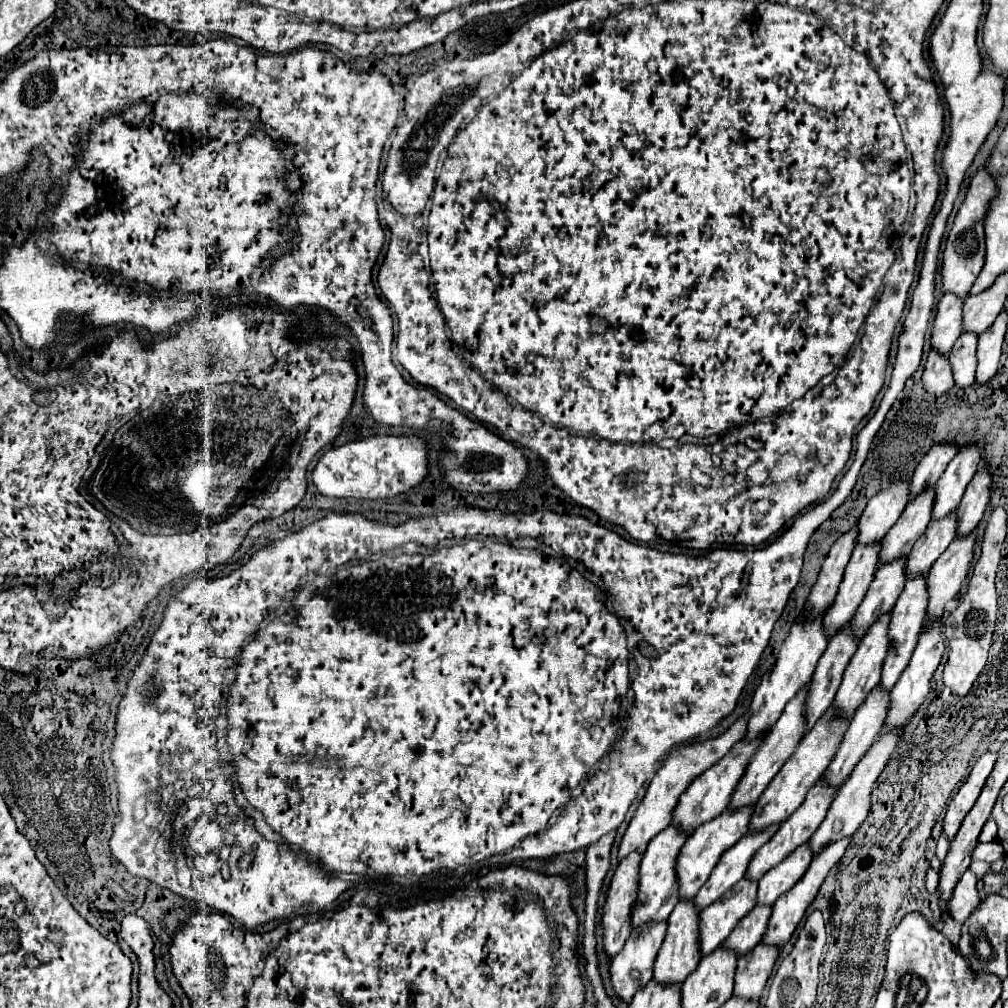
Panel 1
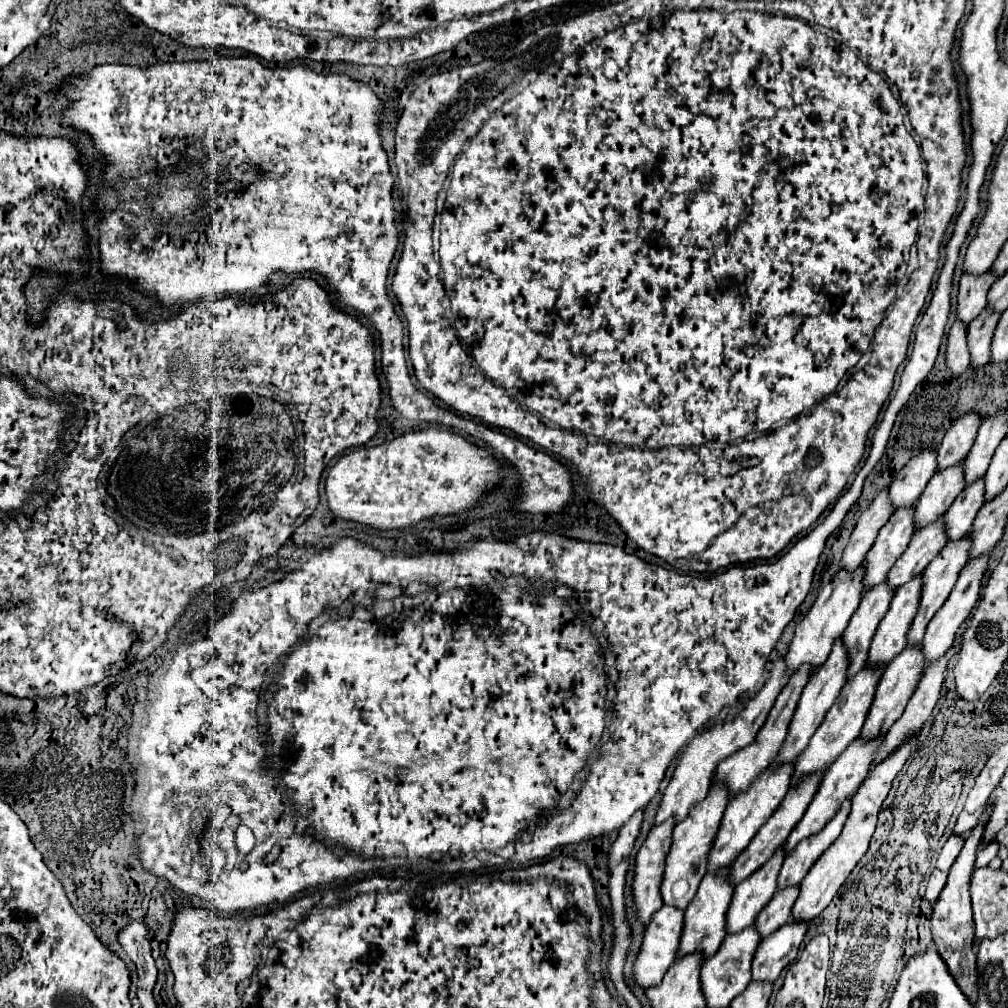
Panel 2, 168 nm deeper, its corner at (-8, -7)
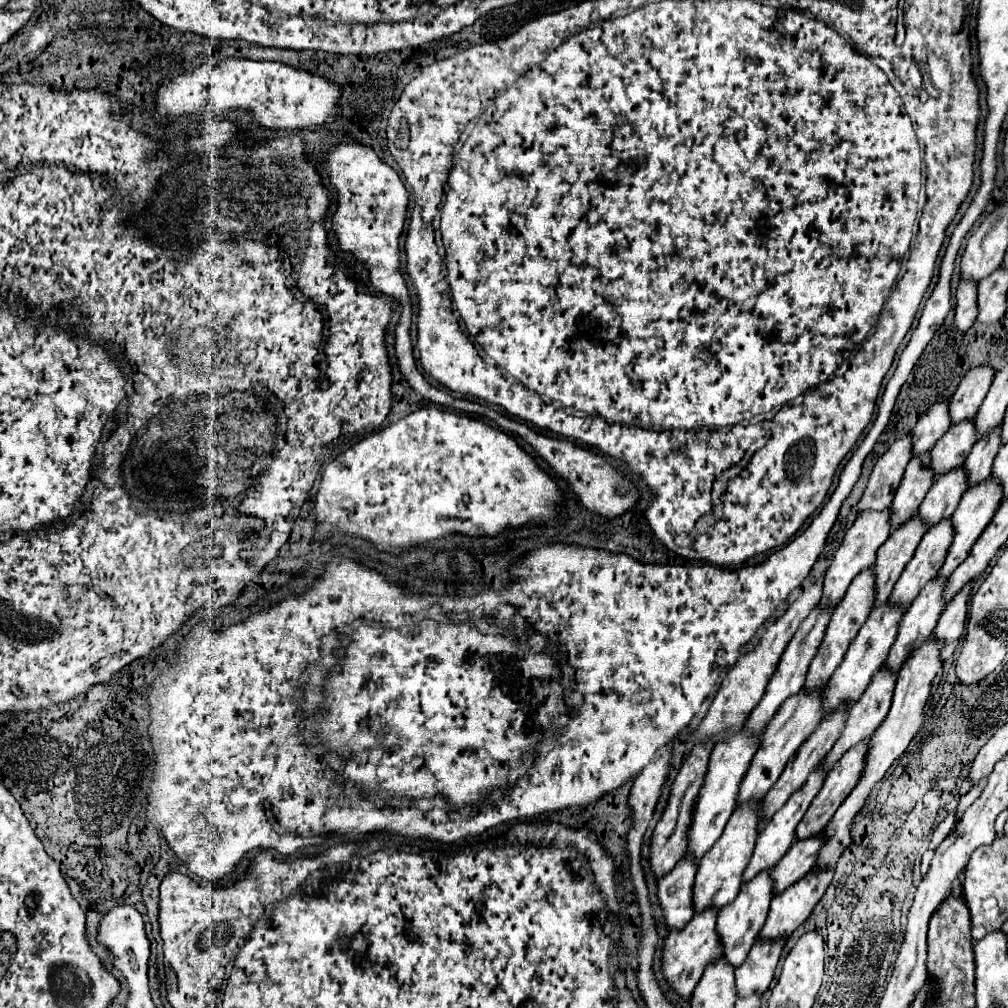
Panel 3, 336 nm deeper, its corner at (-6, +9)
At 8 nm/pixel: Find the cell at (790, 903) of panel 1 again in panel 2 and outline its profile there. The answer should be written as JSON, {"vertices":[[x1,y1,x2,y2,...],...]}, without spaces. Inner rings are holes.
{"vertices":[[911,738,903,748,899,748,899,752,891,754,883,764,877,764,867,778,863,780,861,788,857,790,857,794,851,798,851,814,845,822,845,828,841,832,841,836,831,844,831,848,813,864,811,872,803,878,803,884,799,886,801,892,793,904,793,914,791,920,793,922,811,922,813,918,817,918,833,900,833,896,837,894,837,890,841,888,841,884,847,880,847,876,851,874,851,870,857,866,857,862,863,858,863,854,869,848,869,840,875,832,875,824,877,824,877,814,881,810,883,800,887,798,889,790,891,790,891,782,897,776,897,772,903,768,903,764,909,760,917,750,917,738]]}

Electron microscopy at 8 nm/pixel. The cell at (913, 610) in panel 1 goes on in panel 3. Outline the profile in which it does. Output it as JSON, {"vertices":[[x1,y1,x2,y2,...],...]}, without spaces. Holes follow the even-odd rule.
{"vertices":[[989,476,987,480,981,480,981,482,977,482,977,484,973,484,973,486,963,494,963,498,961,498,961,502,959,502,955,514,953,514,955,538,953,538,951,550,949,550,947,558,945,558,945,564,943,564,943,568,939,570,939,576,949,576,949,574,969,556,973,544,975,544,977,538,981,536,981,532,987,528,987,524,993,520,997,508,1001,506,1001,494,1003,494,1003,486,1001,486,1001,482,999,482,997,478,993,480,993,476]]}

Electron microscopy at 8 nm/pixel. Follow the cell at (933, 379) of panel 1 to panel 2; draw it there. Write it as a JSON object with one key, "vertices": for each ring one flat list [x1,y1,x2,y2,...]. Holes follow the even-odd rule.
{"vertices":[[953,324,947,334,947,350,945,350,945,362,947,370,953,378,959,378,969,368,969,356,967,356,967,342,965,342,967,328,961,324]]}

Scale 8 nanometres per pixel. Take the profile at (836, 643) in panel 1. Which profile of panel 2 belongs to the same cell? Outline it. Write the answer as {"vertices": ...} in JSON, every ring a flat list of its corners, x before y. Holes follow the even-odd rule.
{"vertices":[[887,582,875,586,869,590,869,594,863,596,855,616,851,618,847,630,843,632,843,644,847,648,849,656,849,668,847,668,847,680,859,672,867,660,871,638,877,630,877,624,889,610,889,602,893,598,891,588,887,588]]}

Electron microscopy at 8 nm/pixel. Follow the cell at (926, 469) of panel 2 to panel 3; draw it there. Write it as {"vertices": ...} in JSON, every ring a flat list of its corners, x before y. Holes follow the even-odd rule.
{"vertices":[[941,400,935,402,917,422,911,432,913,438,913,454,921,454,933,448,933,444,949,430,951,416,949,416,949,402]]}

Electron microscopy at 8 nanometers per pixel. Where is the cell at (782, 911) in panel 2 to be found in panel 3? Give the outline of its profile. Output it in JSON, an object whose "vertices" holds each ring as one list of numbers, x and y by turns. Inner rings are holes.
{"vertices":[[823,834,797,840,771,870,771,876,775,880,775,892,783,892,785,888,801,880,801,876,805,876,815,866,823,844,825,844]]}

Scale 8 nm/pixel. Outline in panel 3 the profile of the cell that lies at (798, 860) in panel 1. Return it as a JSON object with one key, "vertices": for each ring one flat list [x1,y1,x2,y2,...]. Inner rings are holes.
{"vertices":[[863,740,861,744,849,748,849,752,845,752,841,756,841,760,829,770,827,778,825,778,825,784,821,788,821,792,815,796,815,800,811,802,805,818,801,820,801,824,797,826,797,836,795,840,803,840,803,838,809,838,813,834,819,834,827,822,833,818,833,814,837,812,837,808,845,802,845,798,851,794,851,790,859,784,861,776,863,776,863,768,865,768,865,756,867,756,867,750,869,750,869,740]]}

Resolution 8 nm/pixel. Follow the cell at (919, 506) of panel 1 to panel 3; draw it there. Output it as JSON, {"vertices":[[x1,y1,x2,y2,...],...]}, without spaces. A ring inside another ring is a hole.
{"vertices":[[963,420,959,424,953,424,931,450,931,468,935,470,935,476,939,476,941,472,949,472,955,466,961,466,975,442,975,420]]}

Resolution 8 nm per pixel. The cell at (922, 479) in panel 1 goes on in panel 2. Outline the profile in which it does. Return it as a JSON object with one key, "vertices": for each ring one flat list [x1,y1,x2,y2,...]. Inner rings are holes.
{"vertices":[[961,416,945,434,941,446,937,448,937,472,959,464,971,450,979,428,979,416]]}

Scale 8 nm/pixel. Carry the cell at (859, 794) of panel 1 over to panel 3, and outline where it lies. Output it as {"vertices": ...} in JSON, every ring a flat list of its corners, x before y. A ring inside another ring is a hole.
{"vertices":[[973,582,965,584,961,588,961,592,955,594,953,600,945,606,945,610,939,618,939,624,937,624,933,634,937,636,937,640,941,640,943,648,951,646,951,644,957,644,961,634,963,634,965,616,967,616,967,602,969,602,971,590,973,590]]}

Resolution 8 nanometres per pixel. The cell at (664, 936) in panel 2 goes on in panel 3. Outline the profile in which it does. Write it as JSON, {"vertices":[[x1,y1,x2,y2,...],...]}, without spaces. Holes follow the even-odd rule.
{"vertices":[[685,854,675,868,659,880,659,902,669,928,683,928,693,918,693,882,697,874,695,858]]}

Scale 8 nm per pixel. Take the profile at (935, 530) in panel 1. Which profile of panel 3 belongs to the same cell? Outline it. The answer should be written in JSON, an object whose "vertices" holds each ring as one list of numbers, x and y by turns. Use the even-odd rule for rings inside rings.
{"vertices":[[1001,426,993,428,989,434,981,436,971,454,965,460,965,468,969,472,969,486,973,486,977,480,985,480,991,474,993,460,1001,448]]}

